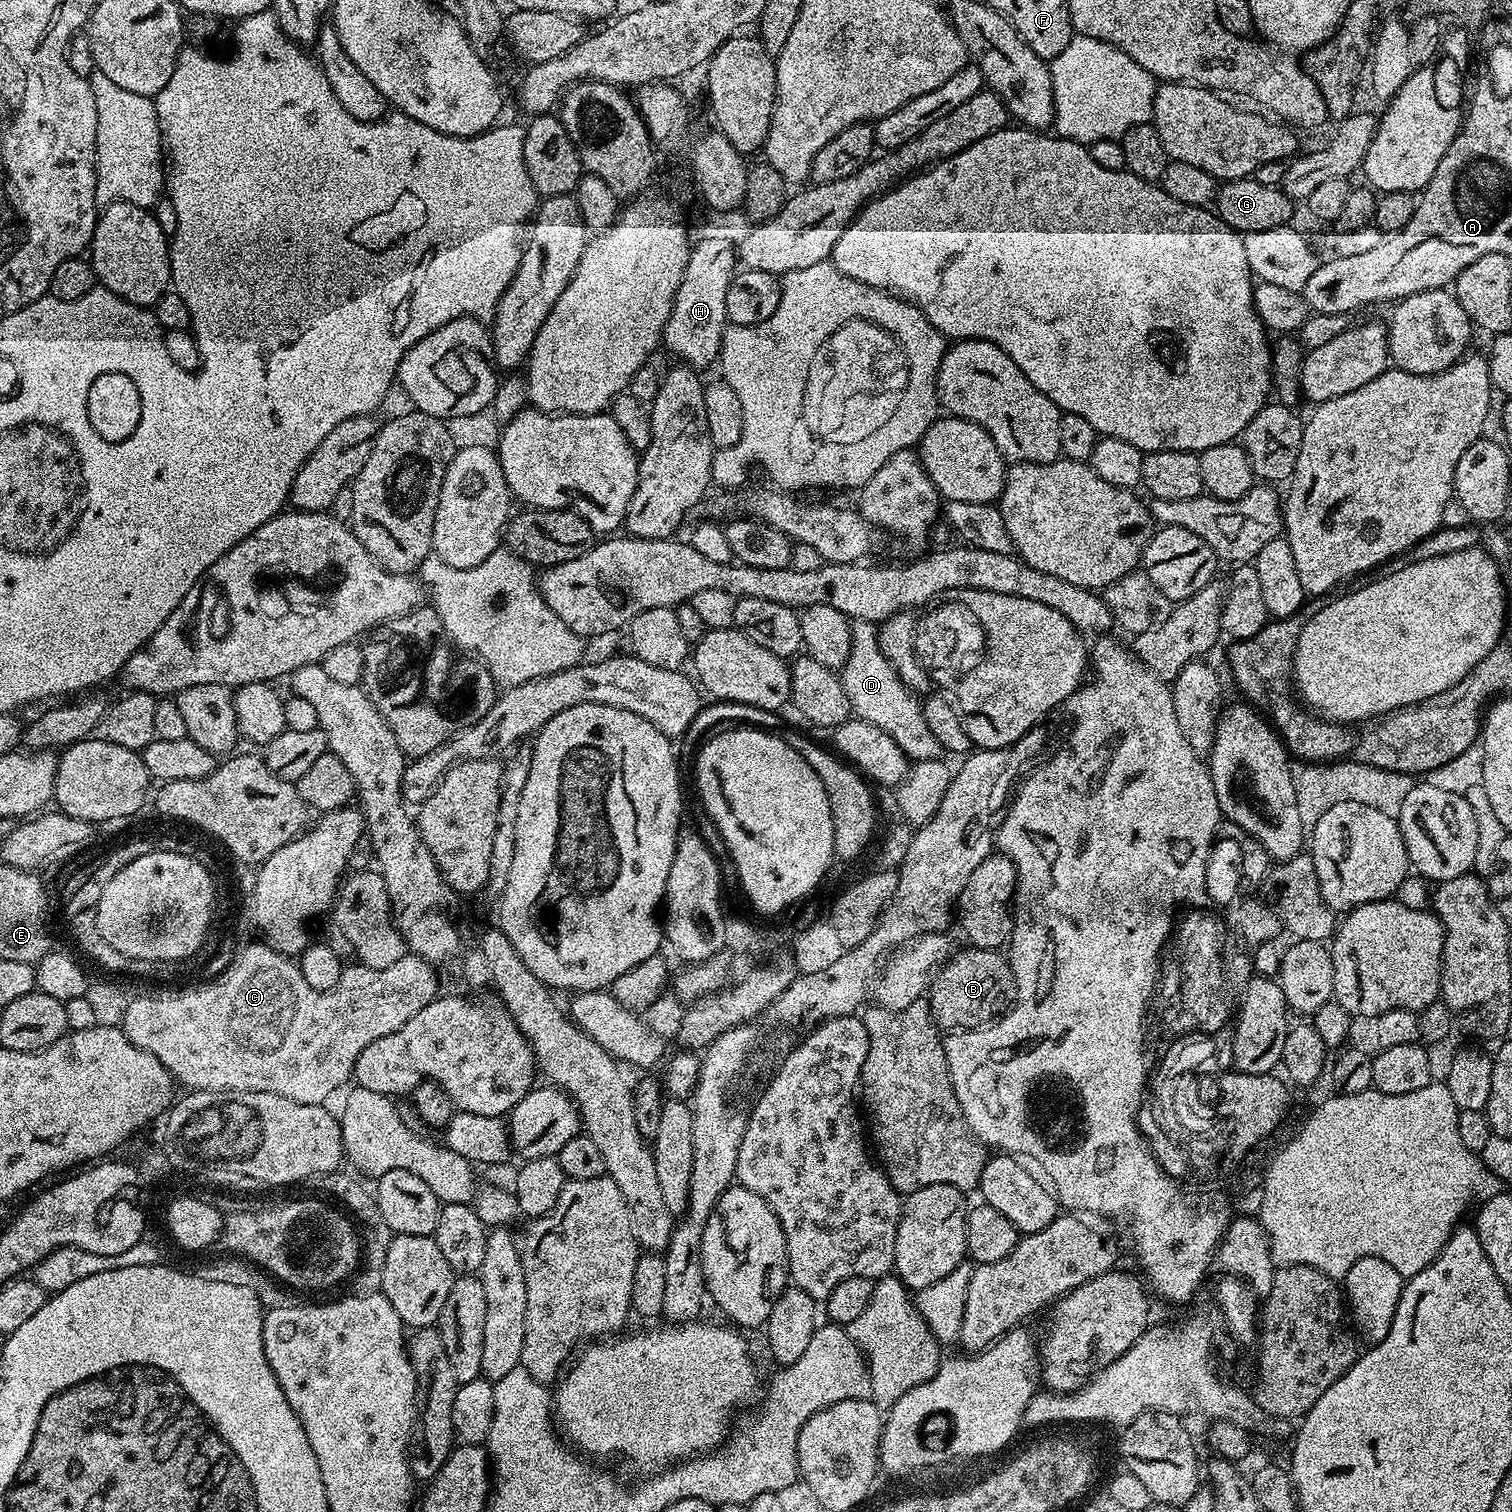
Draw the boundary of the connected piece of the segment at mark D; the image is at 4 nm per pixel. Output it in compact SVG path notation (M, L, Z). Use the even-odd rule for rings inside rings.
M857 620L852 627L851 652L840 670L843 689L851 704L851 713L859 720L870 722L885 730L898 743L911 761L937 759L942 752L940 743L924 719L923 707L913 702L911 691L901 682L900 676L882 654L879 627L865 620Z

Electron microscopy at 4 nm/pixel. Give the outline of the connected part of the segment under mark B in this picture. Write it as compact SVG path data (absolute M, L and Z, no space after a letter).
M957 947L943 965L936 969L926 993L932 1023L940 1030L985 1027L1008 1011L1016 994L1012 967L999 951L963 947Z

